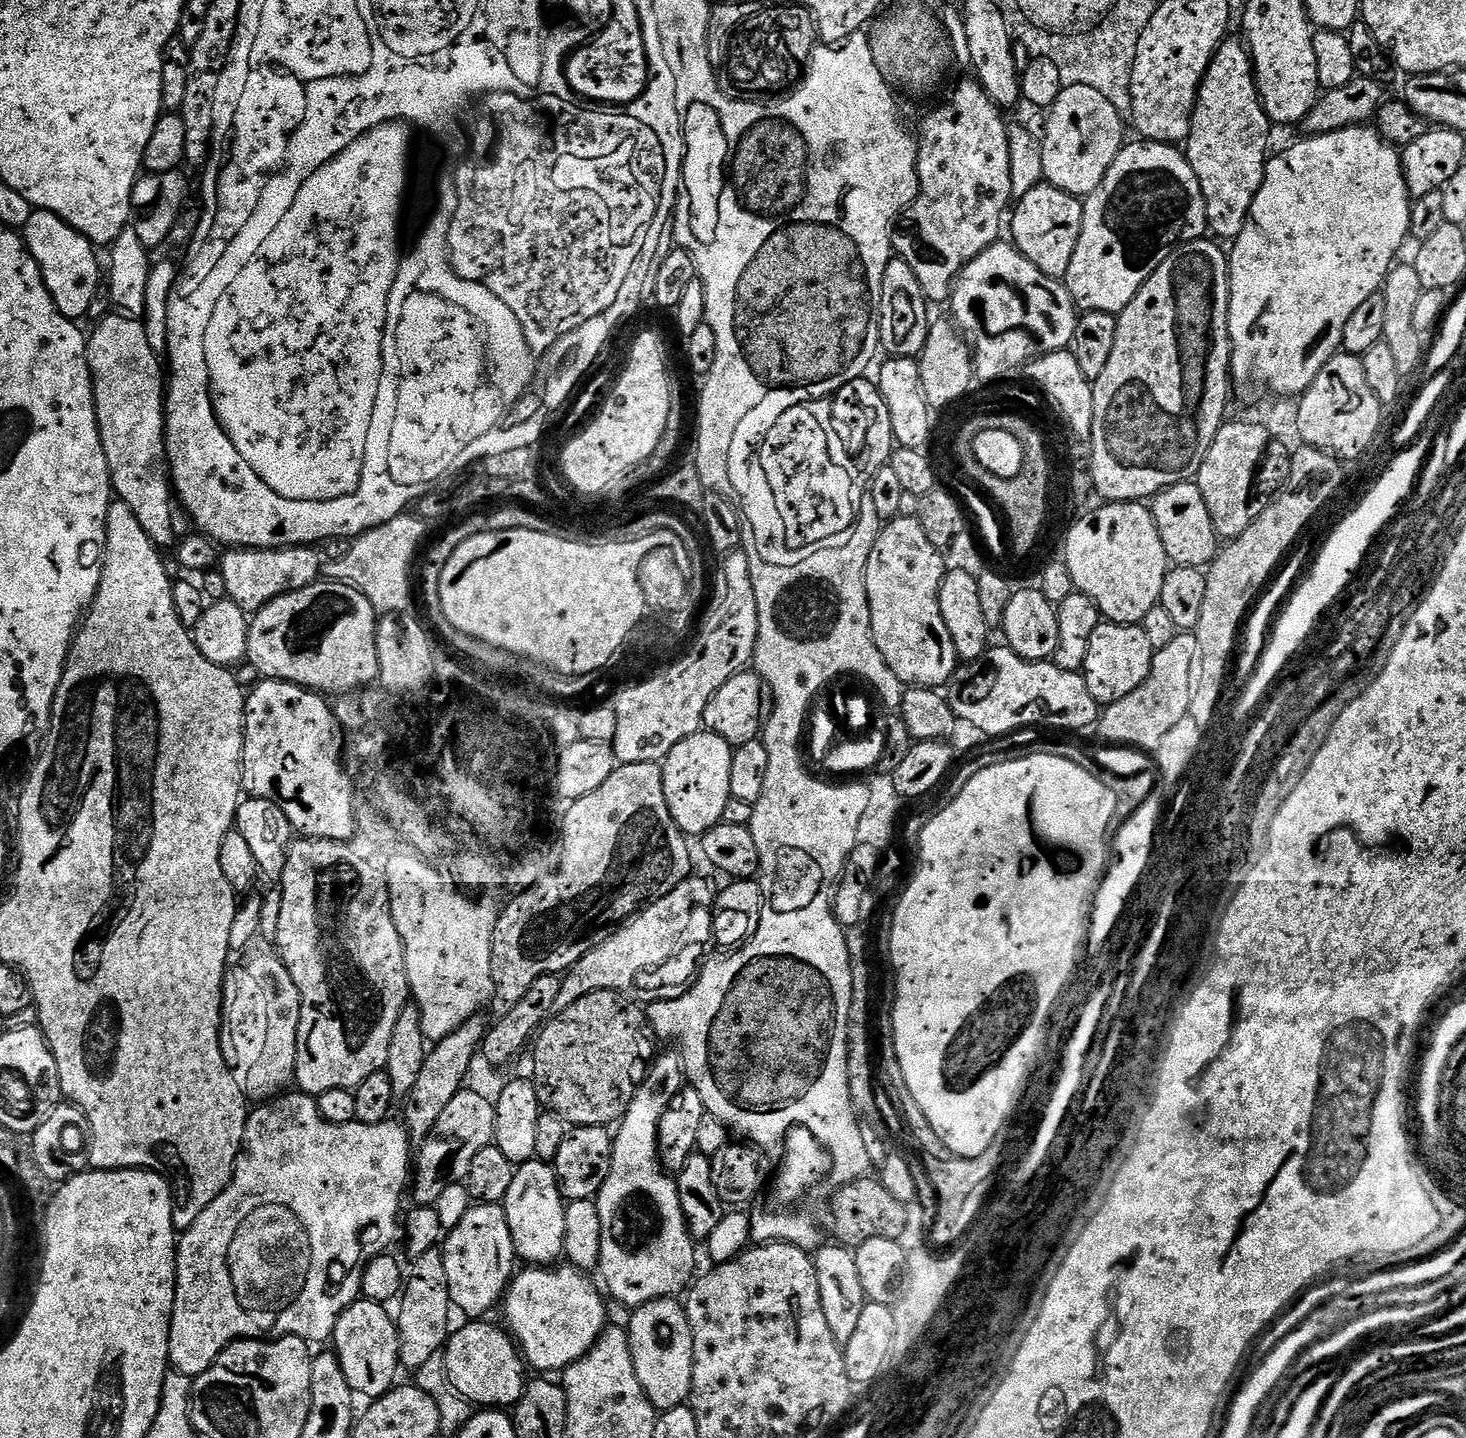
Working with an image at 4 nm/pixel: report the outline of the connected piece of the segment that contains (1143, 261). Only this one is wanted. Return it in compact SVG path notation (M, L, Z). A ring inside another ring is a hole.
M1155 142L1139 143L1125 143L1120 153L1114 158L1110 170L1106 170L1106 178L1102 178L1098 190L1091 192L1083 201L1084 217L1082 218L1082 234L1078 238L1078 246L1074 250L1074 258L1070 258L1070 270L1066 277L1068 292L1071 294L1073 302L1076 303L1077 309L1081 313L1115 312L1119 314L1131 302L1134 294L1138 294L1138 290L1148 281L1150 274L1154 274L1154 270L1158 270L1158 266L1162 266L1162 262L1166 262L1166 258L1170 258L1170 254L1175 248L1180 247L1181 244L1189 244L1191 240L1199 240L1209 231L1206 202L1202 194L1202 186L1190 166L1187 155L1179 147L1171 144L1157 144Z

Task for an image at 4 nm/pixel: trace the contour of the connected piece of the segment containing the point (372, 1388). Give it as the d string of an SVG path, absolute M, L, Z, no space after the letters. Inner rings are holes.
M358 1299L338 1318L334 1333L334 1351L340 1360L342 1374L357 1397L385 1396L397 1383L400 1367L400 1335L393 1313L373 1300Z

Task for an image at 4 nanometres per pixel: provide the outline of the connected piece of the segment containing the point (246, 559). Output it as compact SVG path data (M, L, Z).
M299 544L296 548L234 548L225 551L219 557L218 571L220 570L224 588L228 591L225 592L227 599L235 602L244 613L255 614L261 612L274 598L317 583L322 576L322 559L316 551L315 547L306 544Z

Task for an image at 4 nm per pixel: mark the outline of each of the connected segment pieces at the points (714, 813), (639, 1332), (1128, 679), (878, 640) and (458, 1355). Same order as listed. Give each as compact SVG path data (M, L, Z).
M707 730L695 732L690 738L678 742L674 750L662 761L664 769L664 797L666 806L674 818L674 822L689 838L699 838L704 833L721 823L725 819L724 811L727 810L728 804L732 800L730 794L730 762L733 754L732 745L726 742L726 738L718 738L718 734Z
M676 1298L651 1300L641 1304L631 1316L632 1321L626 1324L630 1354L646 1398L650 1398L657 1413L687 1405L694 1378L694 1338L685 1305Z
M1101 622L1090 635L1082 675L1090 698L1097 704L1107 706L1134 694L1146 680L1152 665L1154 650L1146 639L1146 630L1140 624L1113 624Z
M903 514L881 527L866 562L866 594L872 619L872 637L890 670L901 684L943 689L958 670L950 630L942 622L940 587L946 569L934 542L926 538L916 516Z
M464 1322L460 1329L453 1331L448 1337L448 1343L444 1345L442 1353L446 1374L454 1386L458 1395L473 1406L483 1406L488 1410L508 1410L515 1406L523 1397L525 1385L521 1384L500 1384L500 1368L512 1368L518 1360L518 1348L511 1335L503 1327L495 1328L488 1322Z

